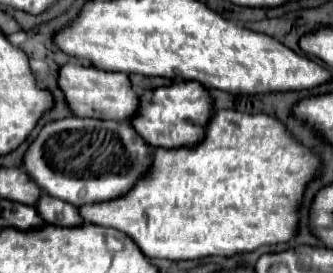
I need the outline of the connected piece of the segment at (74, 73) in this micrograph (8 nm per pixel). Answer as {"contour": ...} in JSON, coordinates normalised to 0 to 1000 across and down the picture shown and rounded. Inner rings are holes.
{"contour":[[[198,231],[180,253],[180,319],[198,341],[216,414],[234,429],[384,443],[396,421],[414,421],[420,399],[420,355],[402,341],[390,282],[378,267],[336,267],[288,245]]]}

